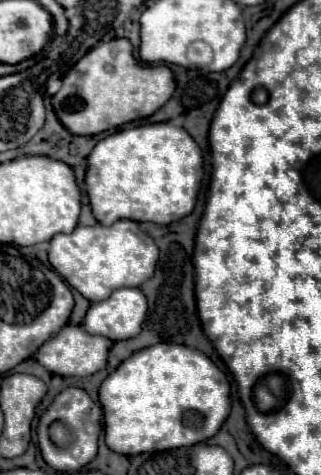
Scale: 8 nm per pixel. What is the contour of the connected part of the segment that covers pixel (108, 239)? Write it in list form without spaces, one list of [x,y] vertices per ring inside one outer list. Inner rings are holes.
[[[118,220],[112,226],[76,226],[70,234],[56,234],[50,240],[48,260],[54,270],[90,302],[106,300],[114,290],[140,286],[154,274],[158,246],[134,220]]]

